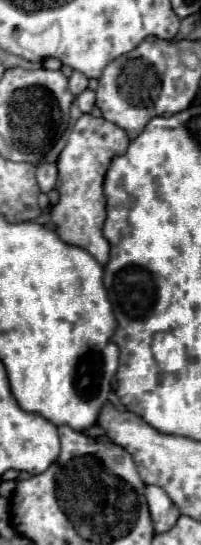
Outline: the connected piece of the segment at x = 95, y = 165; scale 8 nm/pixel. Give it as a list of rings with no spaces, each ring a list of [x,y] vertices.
[[[83,115],[75,123],[67,147],[61,151],[57,159],[57,169],[59,169],[57,191],[61,197],[59,203],[51,207],[51,221],[55,225],[55,231],[65,243],[89,251],[101,265],[105,265],[109,259],[109,243],[101,233],[107,215],[105,197],[103,197],[103,179],[111,159],[127,151],[127,145],[129,145],[129,137],[121,127],[117,127],[115,123],[103,117]]]

